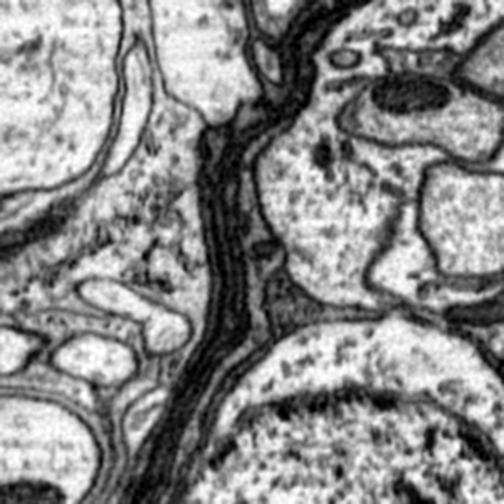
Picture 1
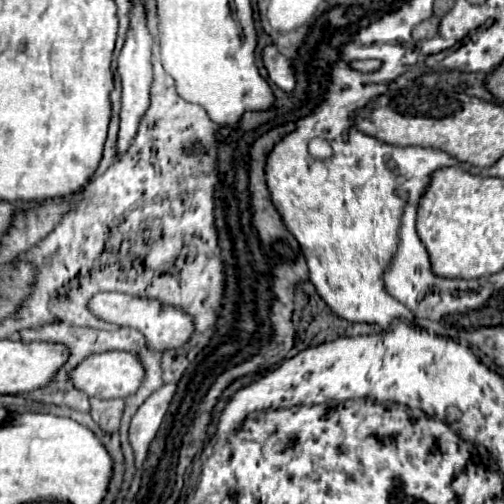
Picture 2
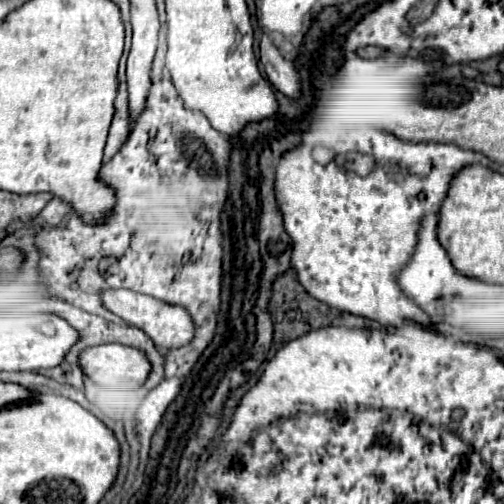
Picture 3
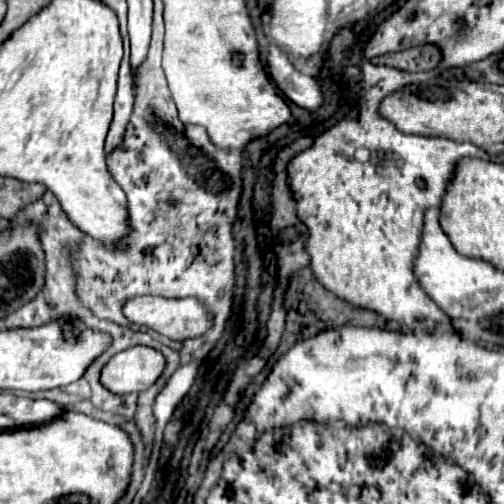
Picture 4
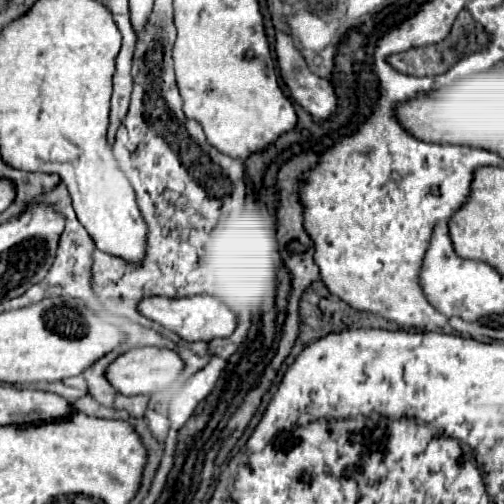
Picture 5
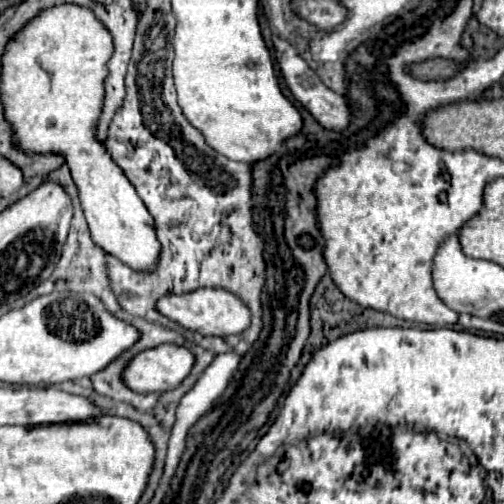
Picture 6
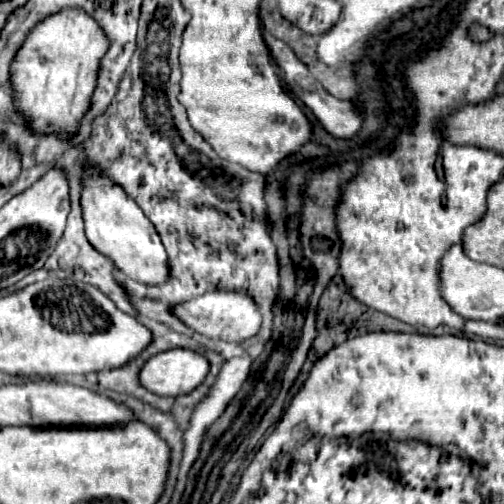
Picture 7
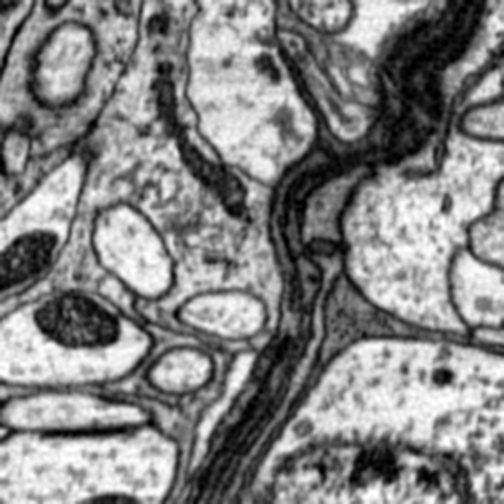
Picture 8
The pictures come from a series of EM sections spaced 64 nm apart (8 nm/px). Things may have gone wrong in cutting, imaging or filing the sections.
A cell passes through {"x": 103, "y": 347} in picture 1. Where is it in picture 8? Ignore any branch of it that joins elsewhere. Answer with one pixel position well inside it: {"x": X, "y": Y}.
{"x": 183, "y": 371}

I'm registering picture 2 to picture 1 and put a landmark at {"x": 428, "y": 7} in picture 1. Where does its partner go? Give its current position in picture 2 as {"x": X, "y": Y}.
{"x": 443, "y": 21}

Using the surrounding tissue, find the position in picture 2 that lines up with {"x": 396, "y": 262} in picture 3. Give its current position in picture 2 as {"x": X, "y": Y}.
{"x": 393, "y": 262}

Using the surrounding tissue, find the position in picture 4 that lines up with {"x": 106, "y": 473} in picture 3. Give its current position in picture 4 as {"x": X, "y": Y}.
{"x": 110, "y": 478}

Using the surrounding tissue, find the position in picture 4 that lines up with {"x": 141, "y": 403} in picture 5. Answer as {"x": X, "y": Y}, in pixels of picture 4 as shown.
{"x": 139, "y": 401}

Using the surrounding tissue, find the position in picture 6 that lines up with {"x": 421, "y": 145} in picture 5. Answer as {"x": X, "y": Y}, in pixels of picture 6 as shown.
{"x": 424, "y": 153}

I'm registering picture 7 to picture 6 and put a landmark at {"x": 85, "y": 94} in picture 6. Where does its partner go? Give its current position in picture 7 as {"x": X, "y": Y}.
{"x": 84, "y": 91}

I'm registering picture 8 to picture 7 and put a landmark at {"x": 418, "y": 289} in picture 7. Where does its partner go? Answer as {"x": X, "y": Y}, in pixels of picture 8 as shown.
{"x": 417, "y": 290}

